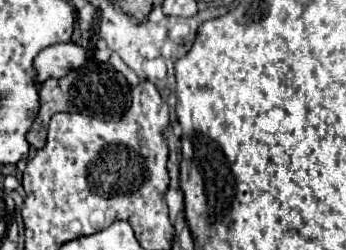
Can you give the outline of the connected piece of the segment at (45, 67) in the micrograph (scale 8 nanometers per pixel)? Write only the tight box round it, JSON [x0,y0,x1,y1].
[33,43,85,85]

